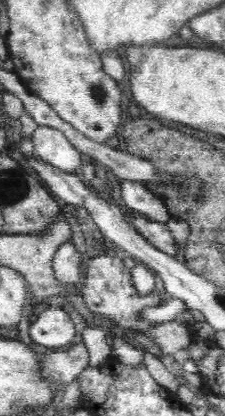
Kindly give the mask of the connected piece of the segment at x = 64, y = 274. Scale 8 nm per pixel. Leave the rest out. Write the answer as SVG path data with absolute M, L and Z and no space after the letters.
M68 239L61 247L58 247L57 253L53 259L53 270L55 279L59 285L74 285L80 281L82 255L76 249L71 239Z

